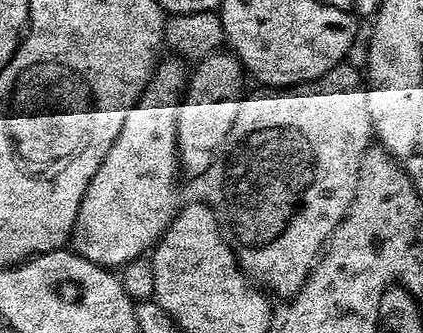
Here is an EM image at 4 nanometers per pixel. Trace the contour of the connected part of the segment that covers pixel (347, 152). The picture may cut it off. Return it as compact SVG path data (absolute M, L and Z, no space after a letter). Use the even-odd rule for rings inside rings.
M344 62L338 64L336 68L329 69L319 79L302 86L288 86L282 90L259 90L263 92L257 93L256 96L244 95L241 111L237 114L237 122L233 122L233 130L229 134L229 138L223 143L223 149L220 150L217 159L209 166L205 177L205 183L207 183L205 202L213 210L221 234L234 252L240 268L247 273L248 277L254 278L256 281L264 280L264 282L259 282L265 285L268 293L276 292L277 295L284 296L284 298L297 295L307 280L308 274L311 273L311 269L315 267L315 261L319 259L325 245L335 233L335 227L345 218L345 214L353 202L357 190L357 178L361 170L361 158L373 144L373 118L369 114L367 90L368 87L360 69L350 62Z

